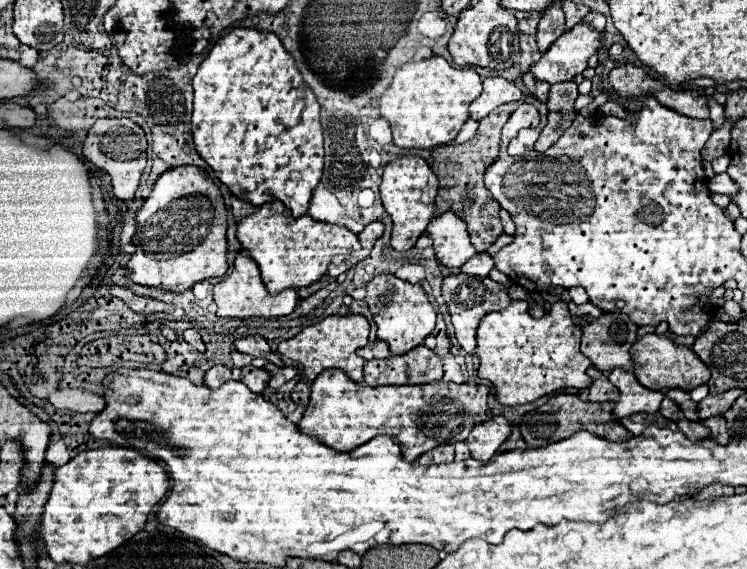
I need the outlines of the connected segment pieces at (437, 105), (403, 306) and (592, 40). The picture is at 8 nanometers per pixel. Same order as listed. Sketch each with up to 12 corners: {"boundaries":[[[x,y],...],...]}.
{"boundaries":[[[406,62],[378,100],[394,144],[456,138],[482,92],[474,68]],[[392,274],[366,284],[378,338],[406,354],[434,330],[420,284]],[[576,24],[530,66],[548,84],[574,80],[600,48],[600,32]]]}

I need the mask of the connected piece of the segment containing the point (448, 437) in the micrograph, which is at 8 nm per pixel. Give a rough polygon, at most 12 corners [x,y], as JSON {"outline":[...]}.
{"outline":[[324,370],[298,430],[408,462],[488,420],[488,386],[372,388]]}

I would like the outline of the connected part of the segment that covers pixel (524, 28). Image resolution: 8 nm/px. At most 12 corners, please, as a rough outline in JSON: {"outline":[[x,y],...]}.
{"outline":[[514,12],[520,32],[536,34],[542,14]]}

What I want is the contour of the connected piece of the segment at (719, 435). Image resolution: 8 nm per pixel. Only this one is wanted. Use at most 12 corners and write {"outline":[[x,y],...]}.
{"outline":[[720,418],[702,420],[710,428],[712,438],[728,444],[730,434]]}

